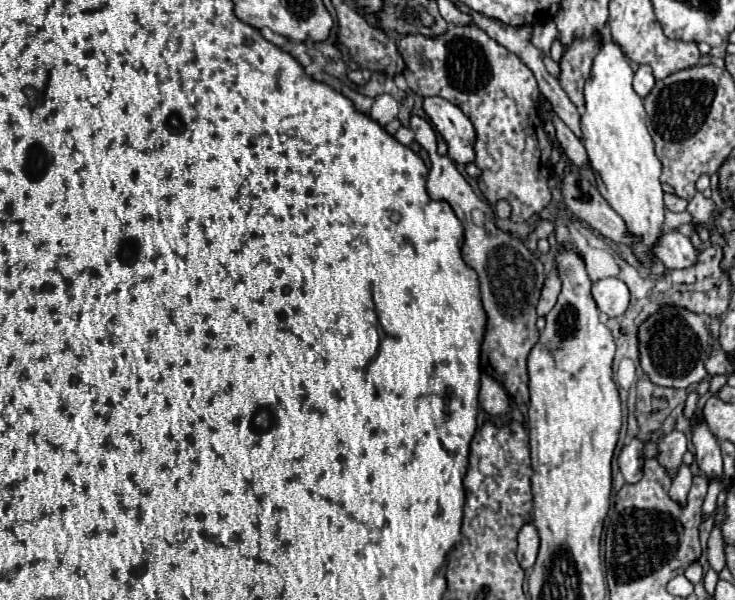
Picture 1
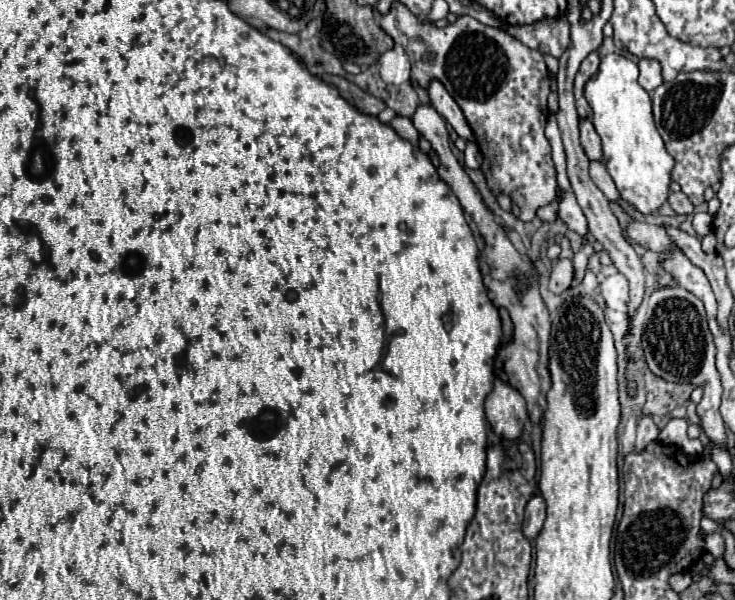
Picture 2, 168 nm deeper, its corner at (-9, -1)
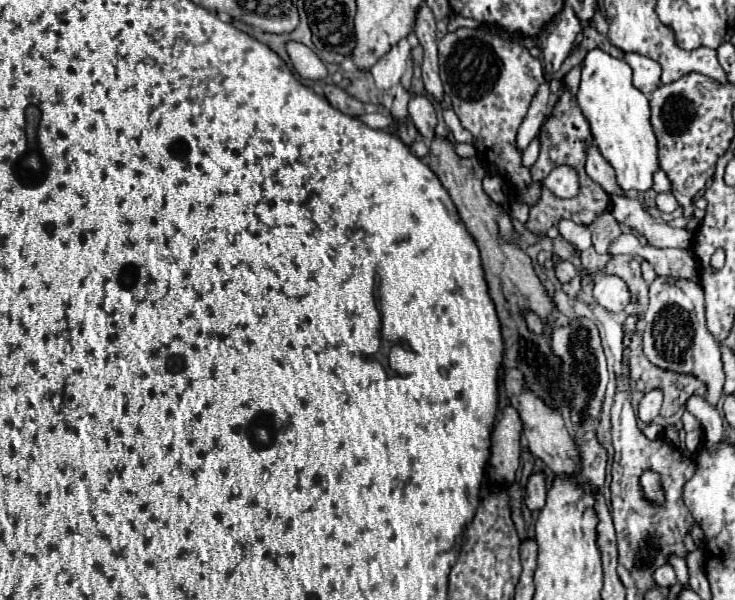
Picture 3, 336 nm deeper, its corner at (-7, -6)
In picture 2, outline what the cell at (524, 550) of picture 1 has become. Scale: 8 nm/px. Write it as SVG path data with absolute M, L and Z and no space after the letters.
M535 494L525 508L525 522L523 522L523 532L529 540L537 538L541 526L545 522L545 500L541 494Z

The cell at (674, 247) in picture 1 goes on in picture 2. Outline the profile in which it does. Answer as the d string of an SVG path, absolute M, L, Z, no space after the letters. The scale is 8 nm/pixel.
M631 222L629 230L627 230L629 238L633 238L637 244L651 248L655 252L669 252L673 250L673 242L669 242L669 236L665 234L665 230L661 226L655 224L645 224L645 222Z

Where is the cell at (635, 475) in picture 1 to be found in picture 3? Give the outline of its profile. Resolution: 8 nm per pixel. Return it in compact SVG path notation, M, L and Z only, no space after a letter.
M649 391L649 393L645 393L645 397L641 399L641 403L639 403L639 409L637 409L637 415L639 415L639 419L645 423L645 425L649 425L657 415L659 415L659 409L661 409L661 401L663 401L663 395L661 395L661 391Z

